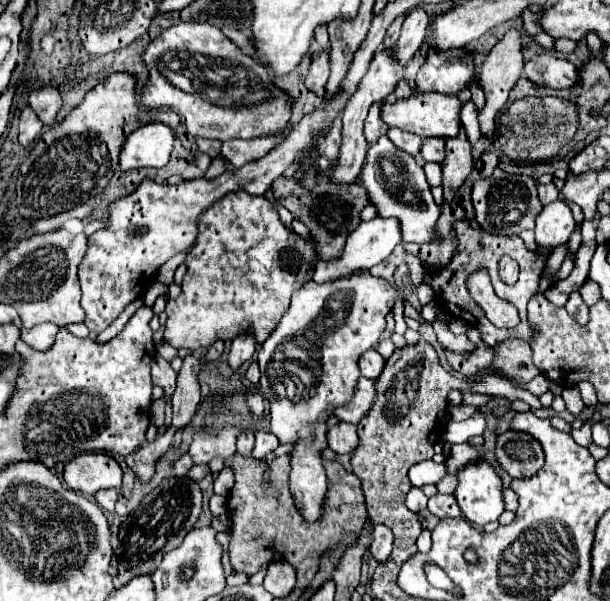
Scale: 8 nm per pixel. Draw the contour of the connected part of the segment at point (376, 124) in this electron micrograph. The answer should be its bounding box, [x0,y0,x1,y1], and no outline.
[365,102,389,146]

